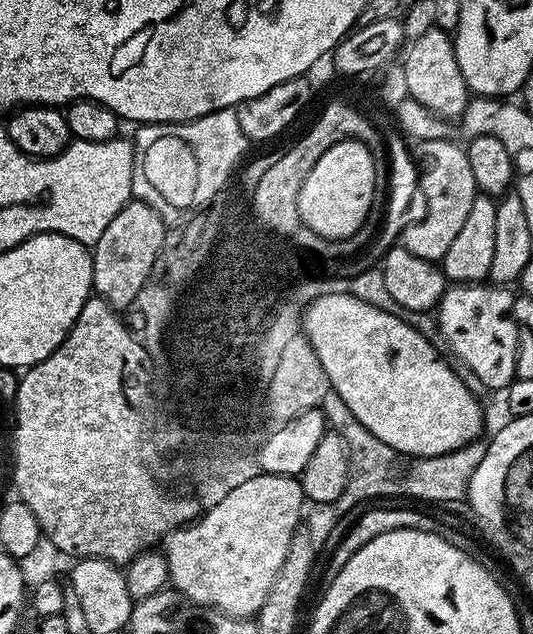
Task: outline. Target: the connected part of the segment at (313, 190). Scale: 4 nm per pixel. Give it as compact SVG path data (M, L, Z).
M346 140L334 144L312 166L310 176L300 189L298 212L301 223L313 235L324 238L346 238L362 228L368 214L373 213L376 200L376 165L366 144Z

